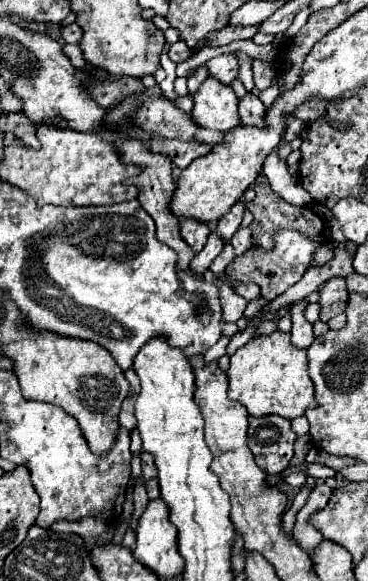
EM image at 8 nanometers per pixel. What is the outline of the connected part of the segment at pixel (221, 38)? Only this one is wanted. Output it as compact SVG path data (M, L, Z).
M227 25L220 31L213 31L208 34L206 44L212 47L219 47L235 41L235 39L253 39L253 35L257 33L257 27L233 27Z

